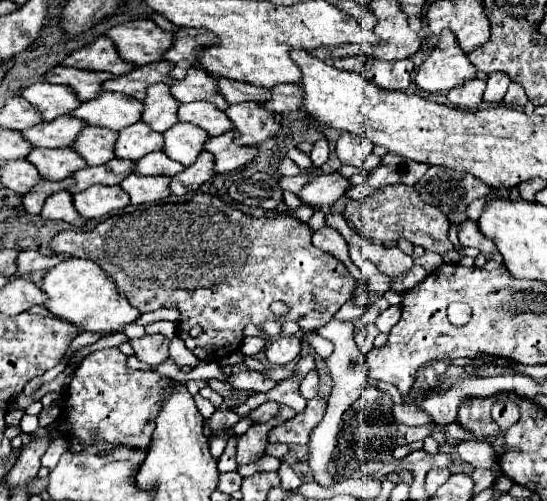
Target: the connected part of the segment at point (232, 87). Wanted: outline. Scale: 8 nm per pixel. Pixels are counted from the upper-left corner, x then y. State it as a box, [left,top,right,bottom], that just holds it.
[217,78,271,106]

